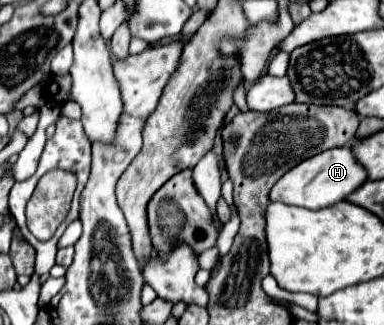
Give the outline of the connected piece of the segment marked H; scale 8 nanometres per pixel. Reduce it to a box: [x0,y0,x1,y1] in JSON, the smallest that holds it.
[269,146,367,210]

